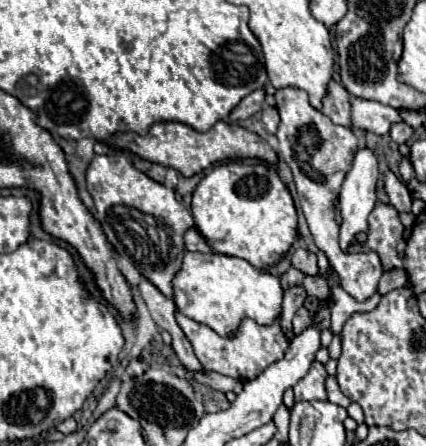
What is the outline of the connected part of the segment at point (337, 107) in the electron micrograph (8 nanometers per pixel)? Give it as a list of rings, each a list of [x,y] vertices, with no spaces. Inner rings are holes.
[[[332,81],[330,83],[330,93],[326,95],[326,101],[324,101],[324,107],[322,107],[322,113],[328,115],[332,119],[332,123],[336,123],[336,125],[352,127],[350,109],[352,107],[350,107],[348,91],[338,81]]]

